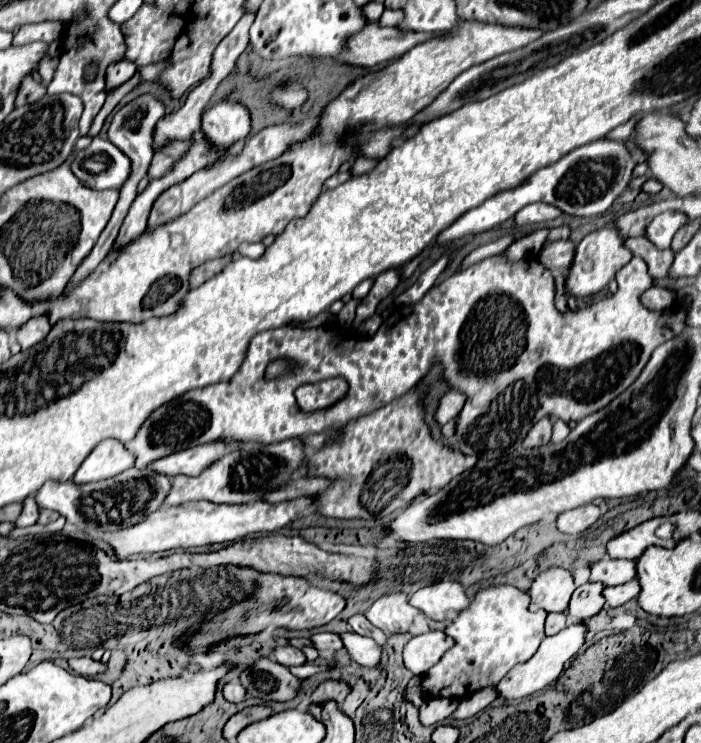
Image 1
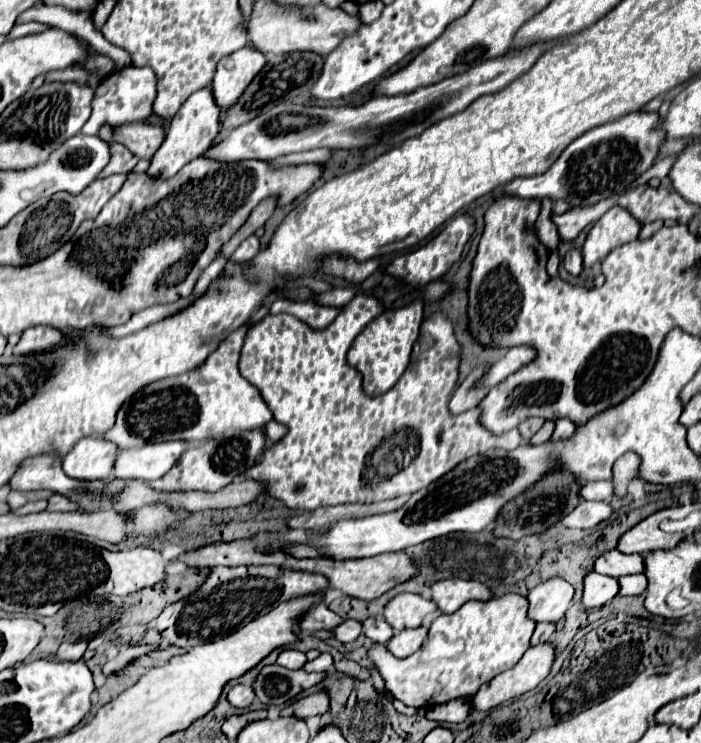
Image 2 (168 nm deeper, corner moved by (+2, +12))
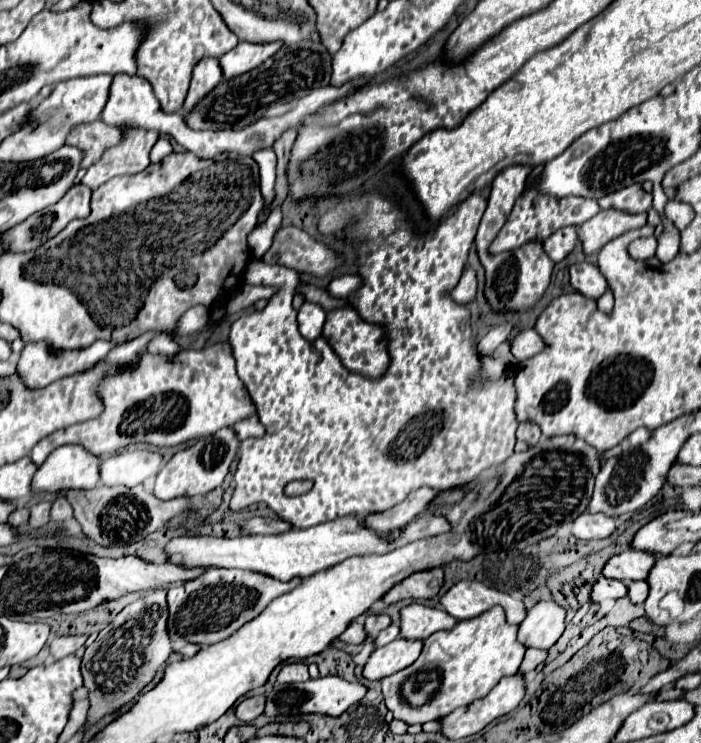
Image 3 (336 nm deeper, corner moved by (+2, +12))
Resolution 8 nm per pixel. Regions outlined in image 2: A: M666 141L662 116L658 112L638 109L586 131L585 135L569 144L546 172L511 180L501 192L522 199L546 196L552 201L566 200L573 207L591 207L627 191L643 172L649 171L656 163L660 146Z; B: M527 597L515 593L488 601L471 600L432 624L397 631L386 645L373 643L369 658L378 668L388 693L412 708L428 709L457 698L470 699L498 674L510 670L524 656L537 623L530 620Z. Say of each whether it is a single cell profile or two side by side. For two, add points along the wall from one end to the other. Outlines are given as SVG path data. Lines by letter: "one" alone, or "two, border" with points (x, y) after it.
A: one
B: two, border (429, 627), (420, 647), (405, 657), (398, 658), (394, 656), (385, 647), (386, 645)

